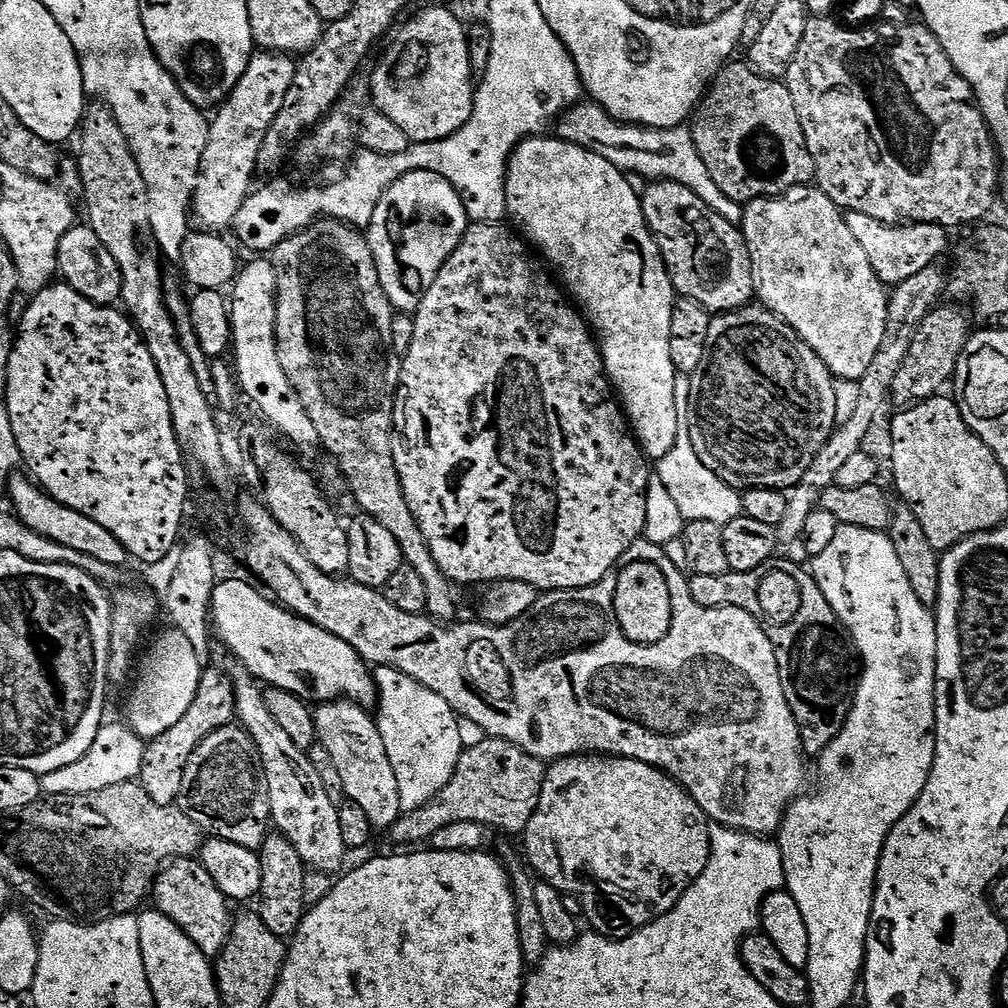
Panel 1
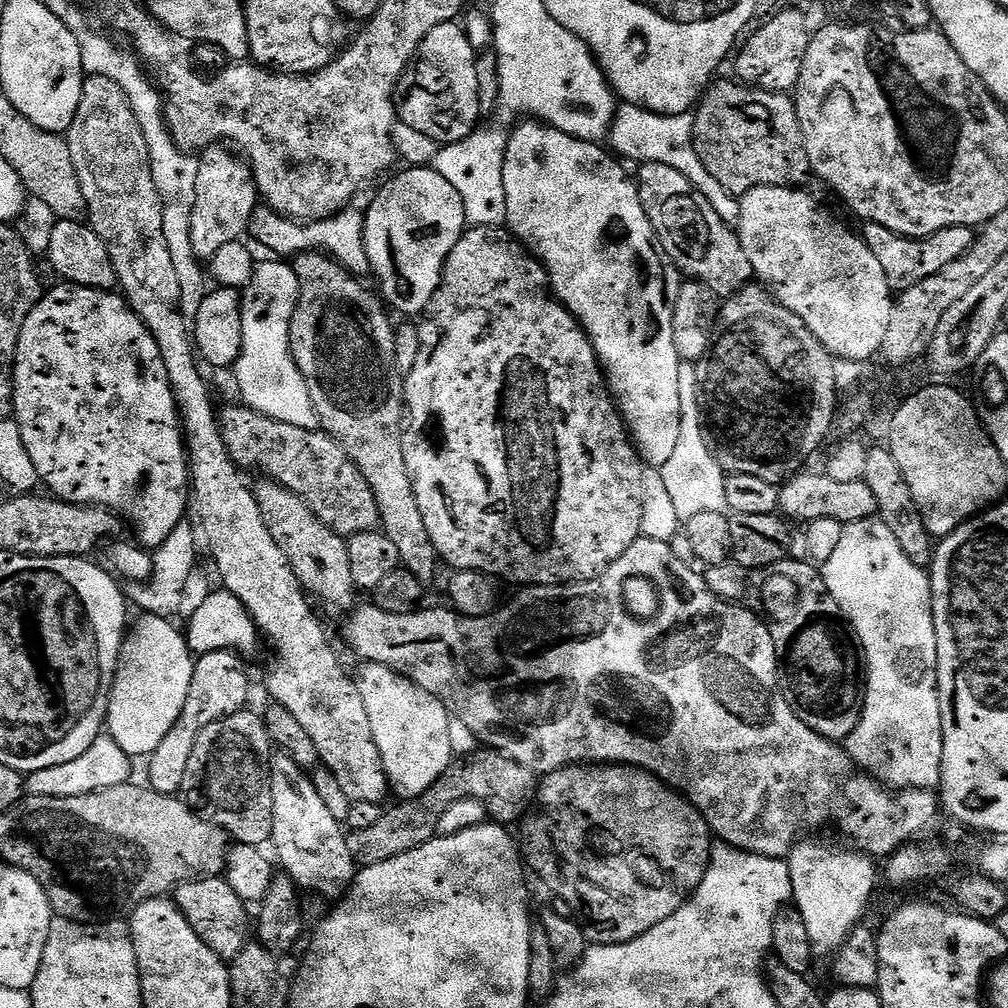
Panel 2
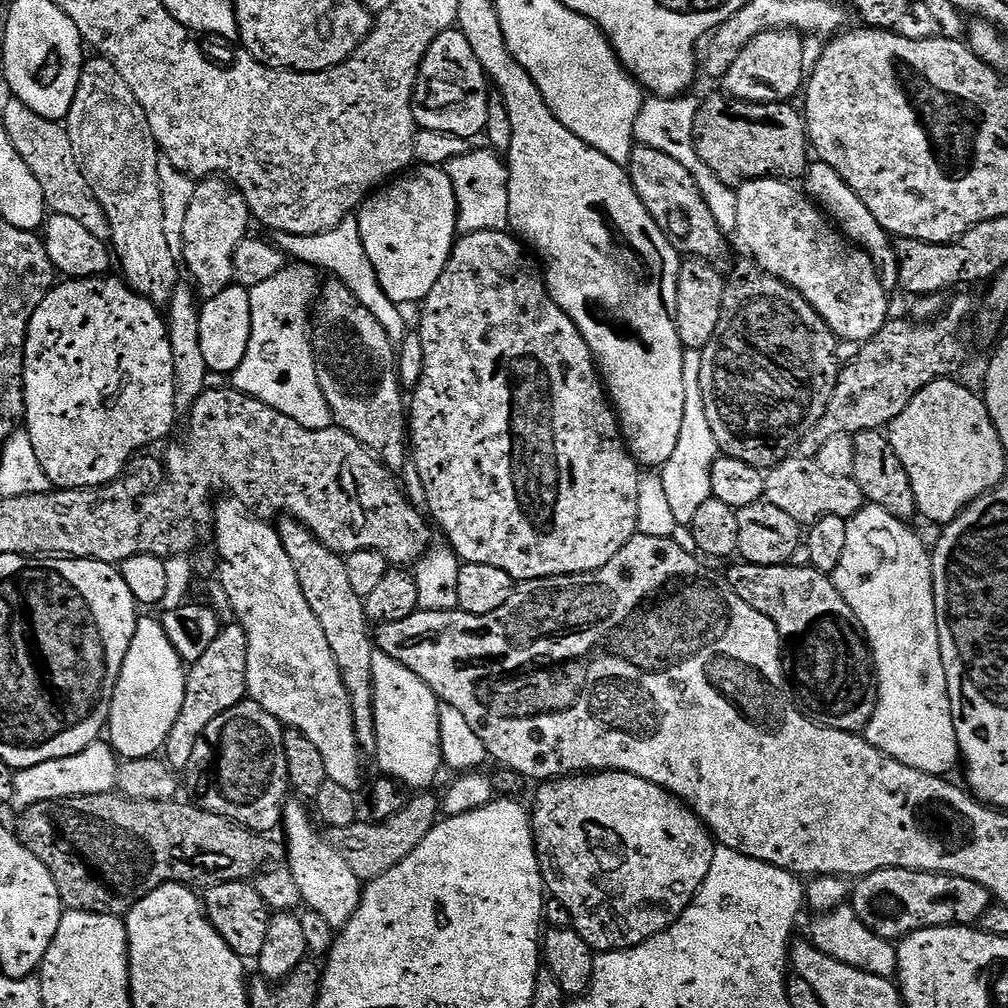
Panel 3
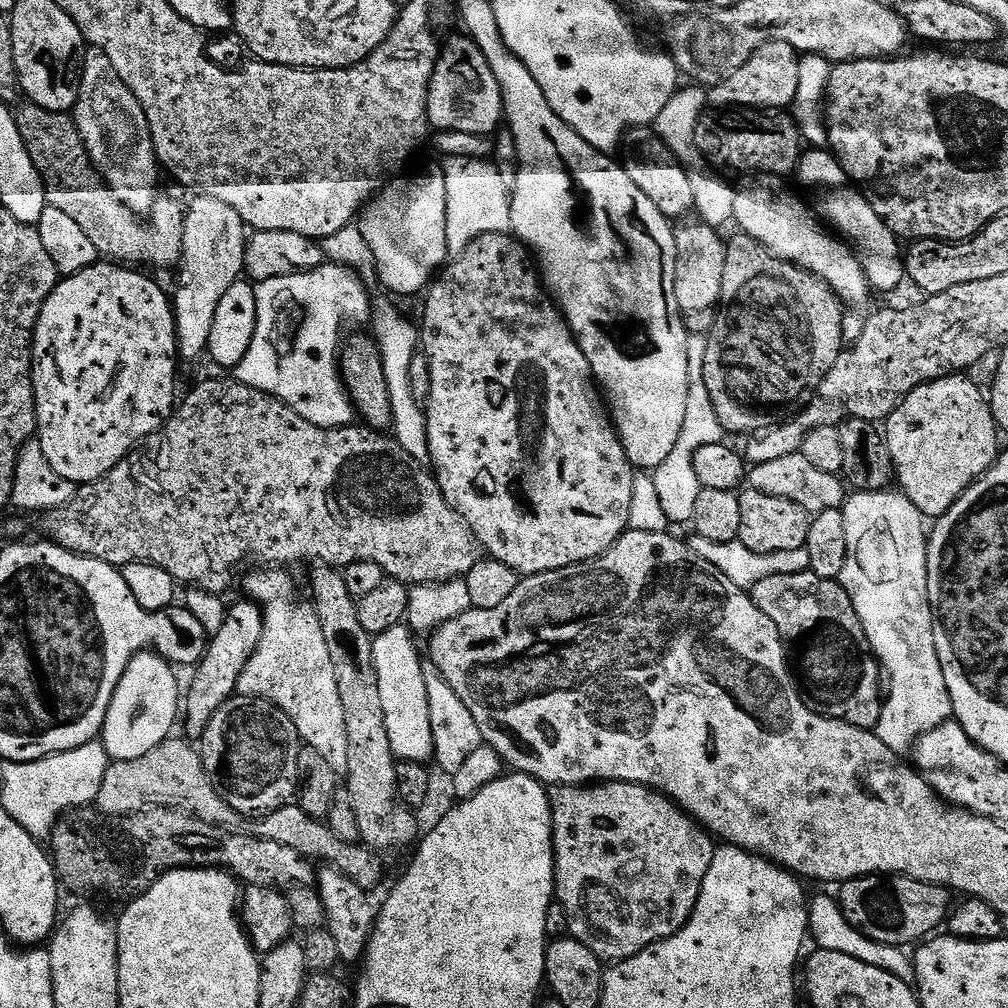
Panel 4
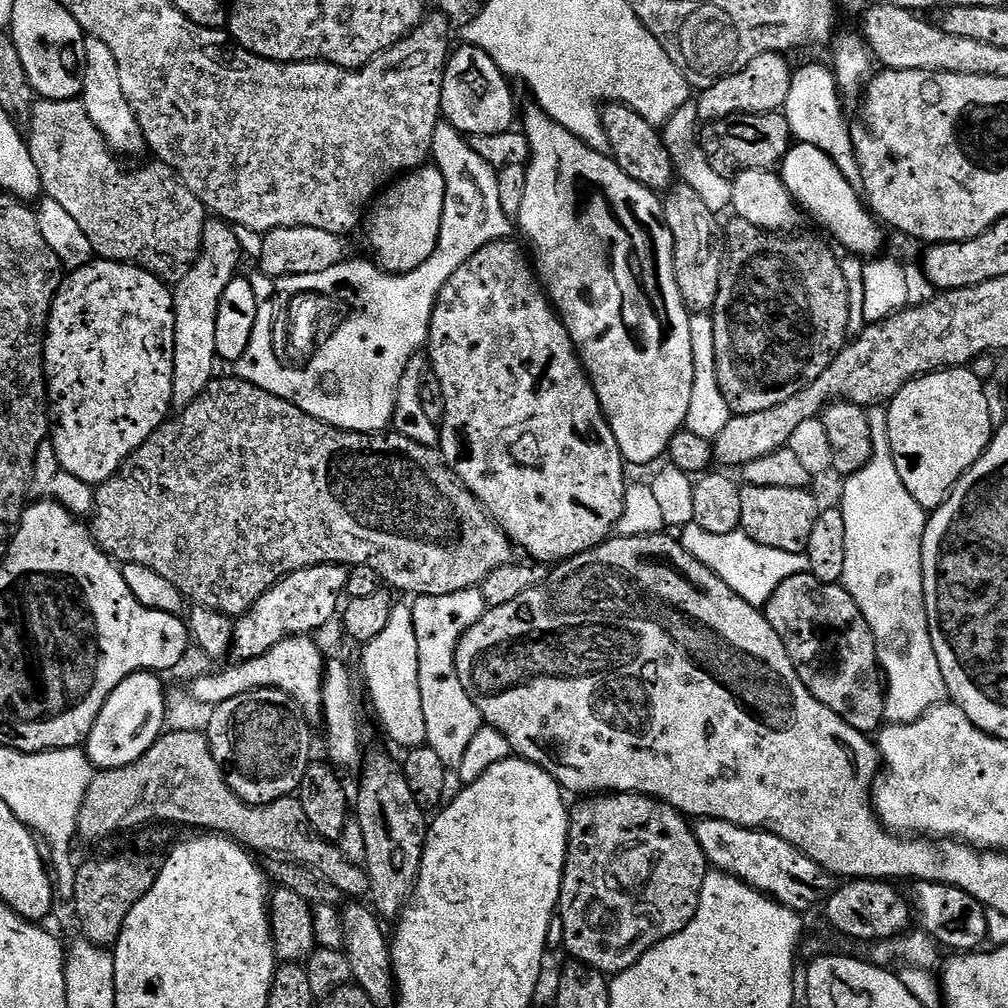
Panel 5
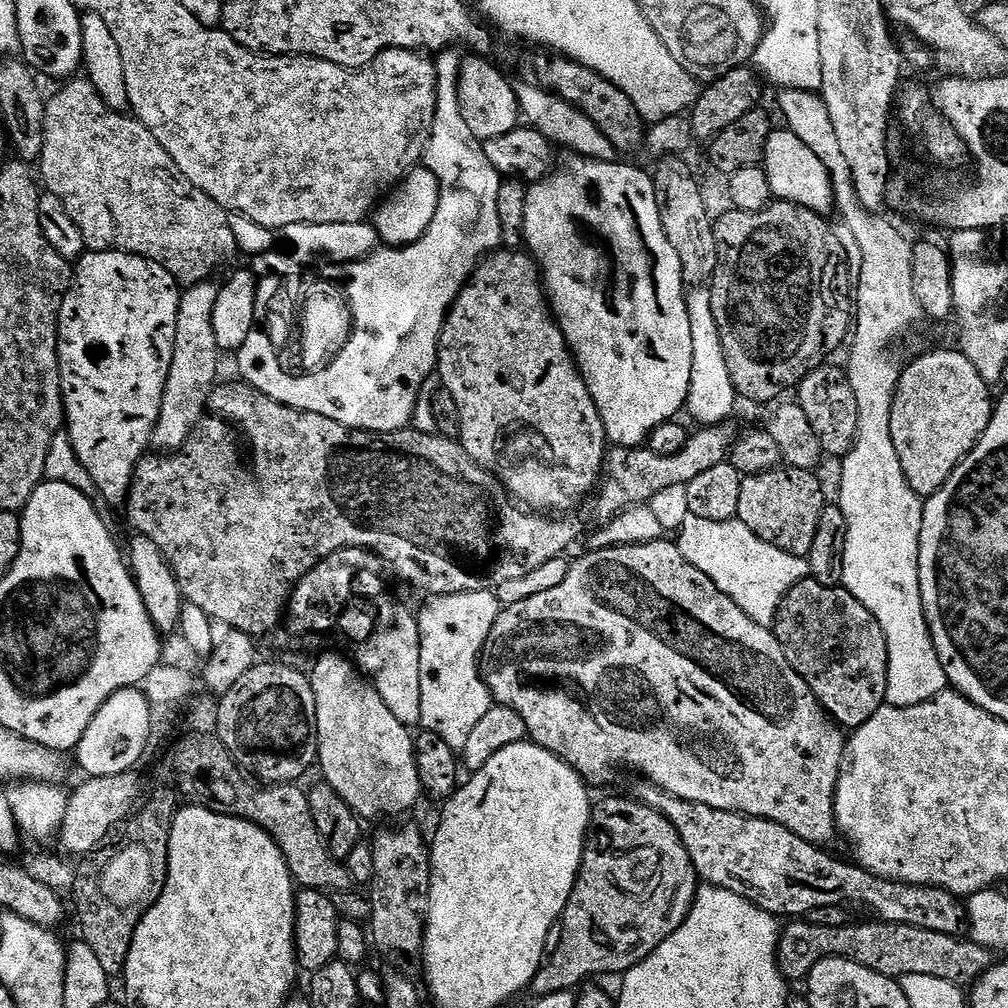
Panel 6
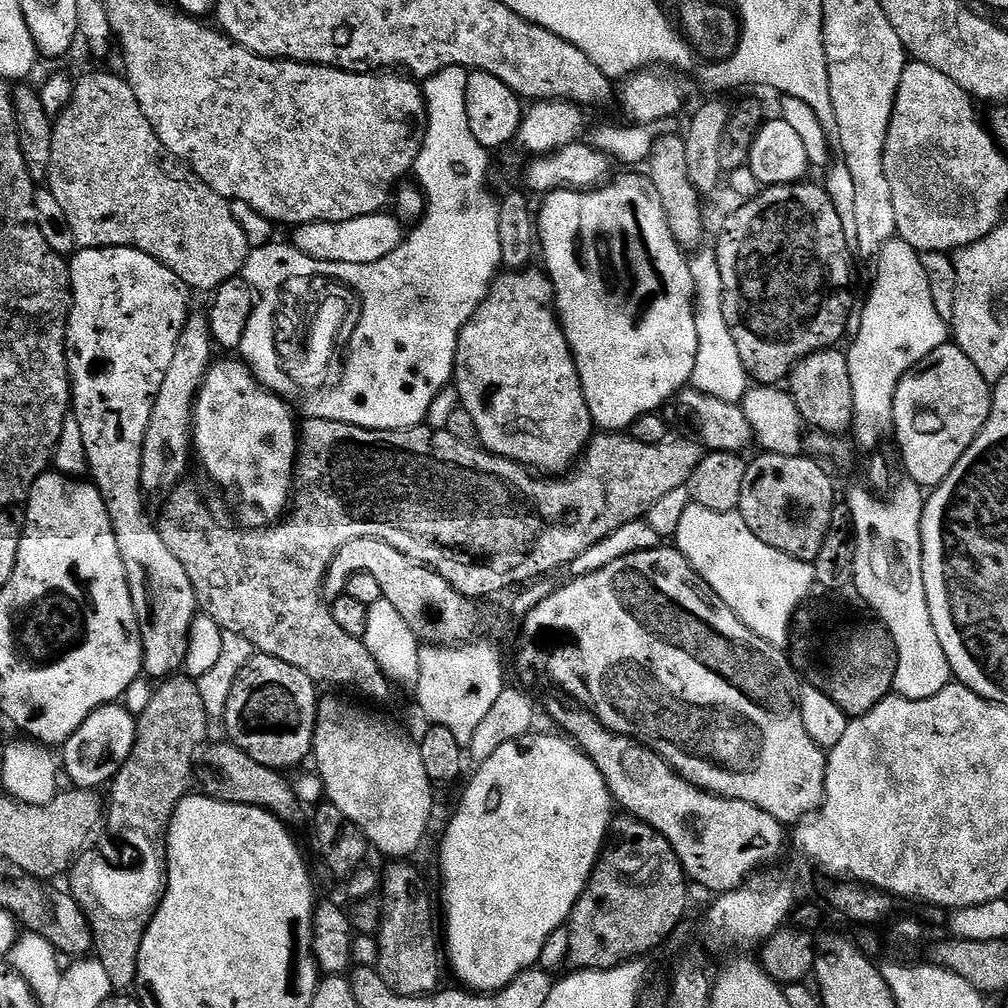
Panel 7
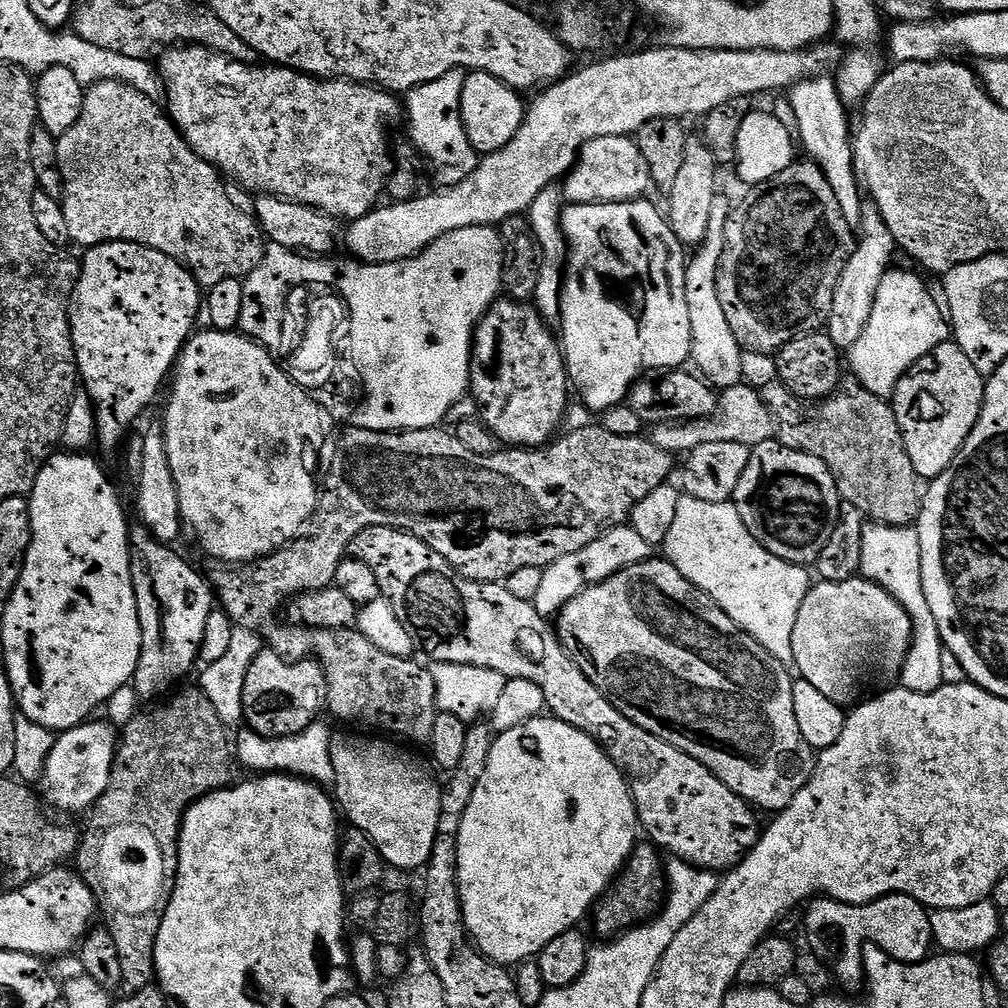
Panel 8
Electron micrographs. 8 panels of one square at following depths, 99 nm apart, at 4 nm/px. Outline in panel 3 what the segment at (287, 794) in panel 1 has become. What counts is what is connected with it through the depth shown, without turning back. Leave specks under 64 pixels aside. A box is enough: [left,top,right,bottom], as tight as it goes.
[282,802,362,930]

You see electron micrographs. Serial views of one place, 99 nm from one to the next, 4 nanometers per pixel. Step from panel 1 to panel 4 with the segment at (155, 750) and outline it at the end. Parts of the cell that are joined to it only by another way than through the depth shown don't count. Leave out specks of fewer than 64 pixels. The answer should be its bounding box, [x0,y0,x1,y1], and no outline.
[182,599,264,742]

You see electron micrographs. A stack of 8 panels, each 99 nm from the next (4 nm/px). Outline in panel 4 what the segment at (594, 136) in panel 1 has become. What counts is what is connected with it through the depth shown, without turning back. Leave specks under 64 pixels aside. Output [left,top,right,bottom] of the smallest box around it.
[654,86,736,230]

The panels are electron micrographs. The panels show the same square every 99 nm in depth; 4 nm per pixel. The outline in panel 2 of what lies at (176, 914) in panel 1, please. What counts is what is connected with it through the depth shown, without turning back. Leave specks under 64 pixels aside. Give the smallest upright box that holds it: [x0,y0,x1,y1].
[174,876,250,962]

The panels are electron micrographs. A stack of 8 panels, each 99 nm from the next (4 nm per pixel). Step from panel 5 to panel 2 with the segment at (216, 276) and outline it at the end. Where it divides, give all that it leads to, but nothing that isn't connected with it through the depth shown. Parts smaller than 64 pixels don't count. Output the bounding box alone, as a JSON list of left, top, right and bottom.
[190,146,258,262]

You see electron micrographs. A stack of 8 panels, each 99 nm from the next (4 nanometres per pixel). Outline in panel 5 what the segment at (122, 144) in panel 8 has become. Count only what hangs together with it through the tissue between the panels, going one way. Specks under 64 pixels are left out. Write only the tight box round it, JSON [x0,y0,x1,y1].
[26,99,210,286]

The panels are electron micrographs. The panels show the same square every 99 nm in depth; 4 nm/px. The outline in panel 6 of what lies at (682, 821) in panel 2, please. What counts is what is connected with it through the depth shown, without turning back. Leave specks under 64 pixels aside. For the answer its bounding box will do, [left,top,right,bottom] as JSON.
[530,796,698,998]

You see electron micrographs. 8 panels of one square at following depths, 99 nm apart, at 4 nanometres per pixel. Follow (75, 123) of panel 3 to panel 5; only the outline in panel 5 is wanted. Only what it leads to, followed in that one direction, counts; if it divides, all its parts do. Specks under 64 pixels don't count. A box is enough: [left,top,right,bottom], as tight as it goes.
[82,35,145,158]

